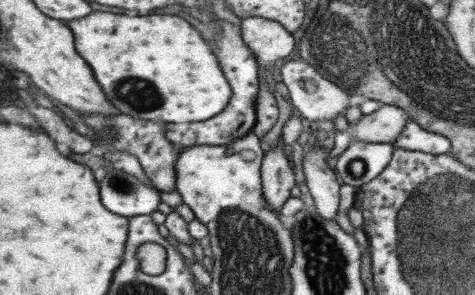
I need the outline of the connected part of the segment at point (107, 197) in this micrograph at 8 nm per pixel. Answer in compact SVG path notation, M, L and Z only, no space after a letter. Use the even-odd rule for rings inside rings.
M110 169L98 186L102 206L118 216L149 215L160 204L160 195L154 187L127 172Z

